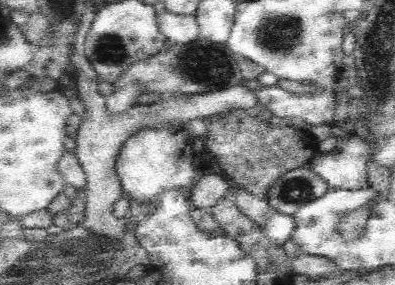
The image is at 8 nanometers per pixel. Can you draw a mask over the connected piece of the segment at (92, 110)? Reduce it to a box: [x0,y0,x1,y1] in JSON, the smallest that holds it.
[70,27,259,245]

